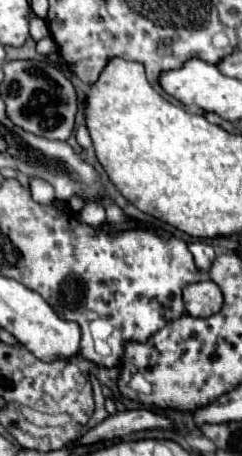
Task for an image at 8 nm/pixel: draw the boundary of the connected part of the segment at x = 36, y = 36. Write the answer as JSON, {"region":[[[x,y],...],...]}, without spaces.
{"region":[[[31,16],[31,38],[33,40],[41,40],[49,36],[49,28],[47,28],[47,22],[37,18],[37,16]]]}

